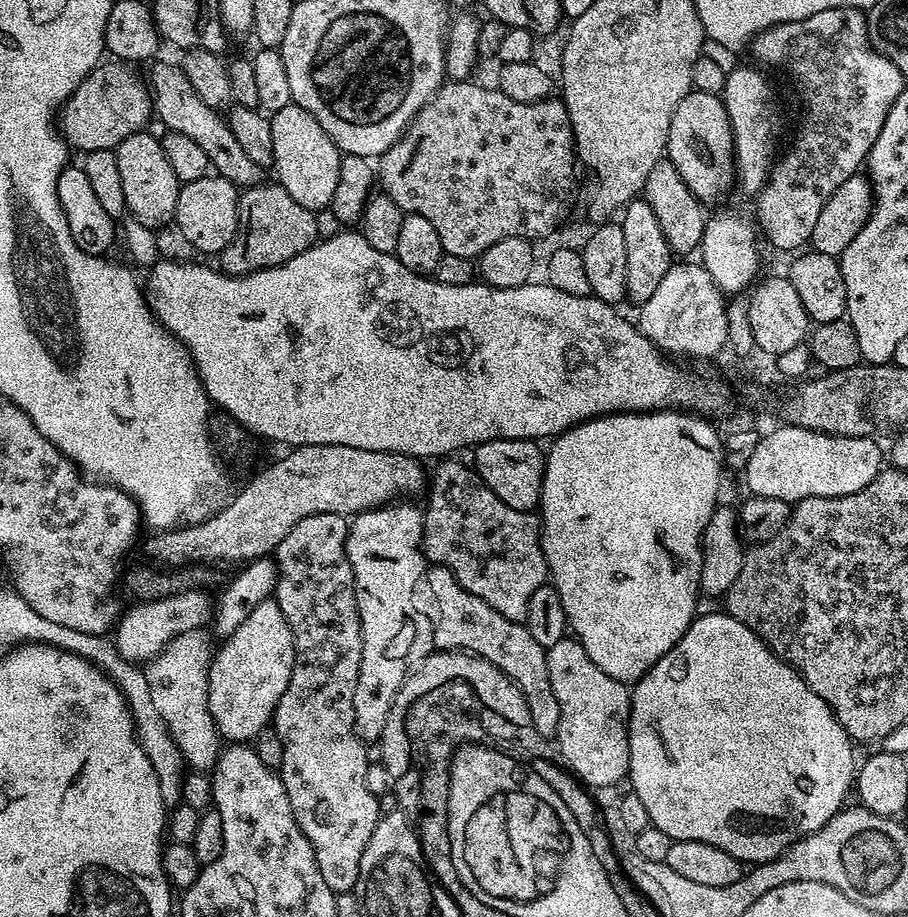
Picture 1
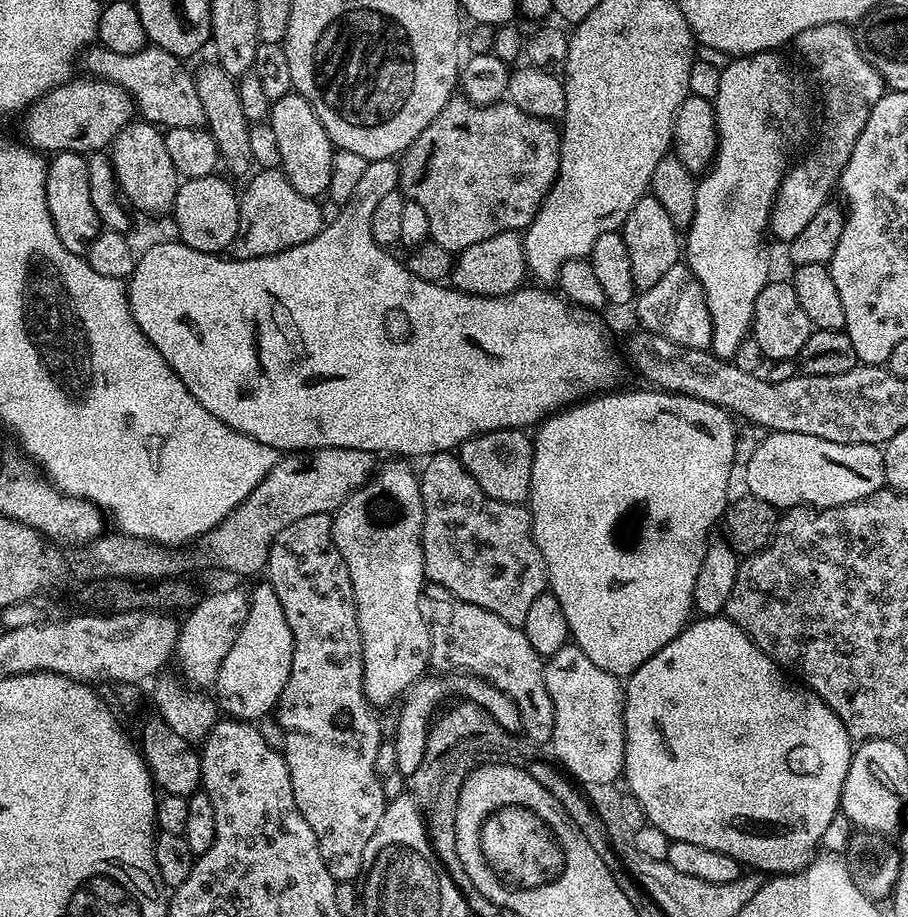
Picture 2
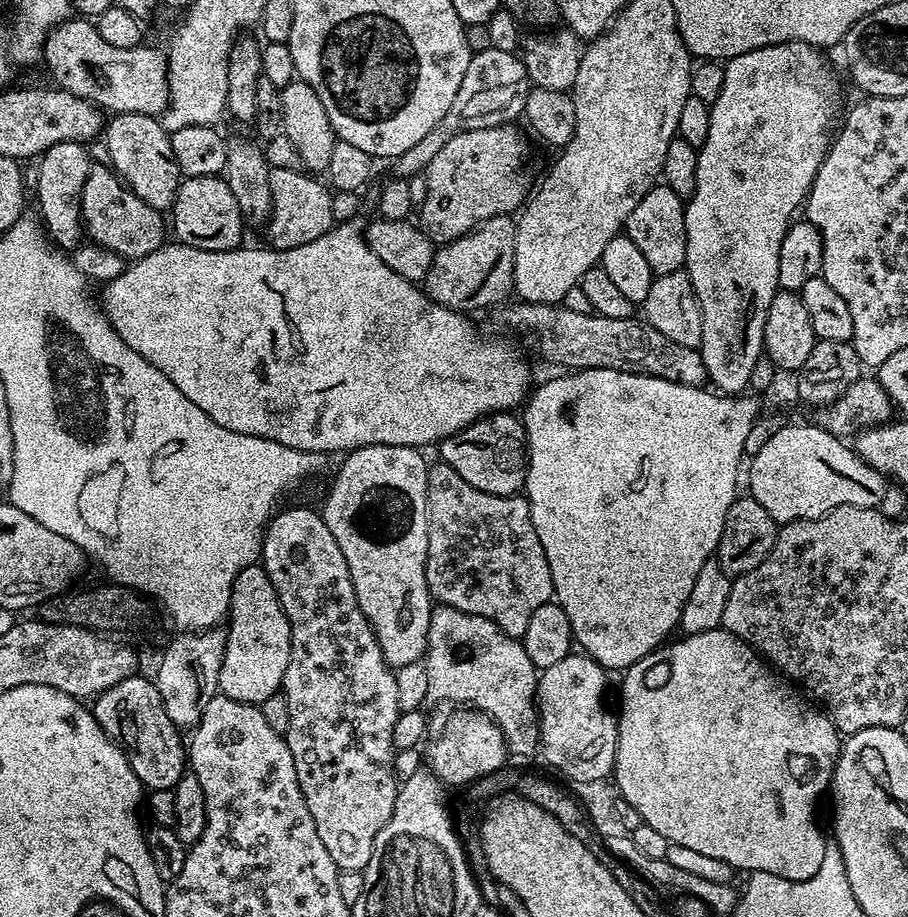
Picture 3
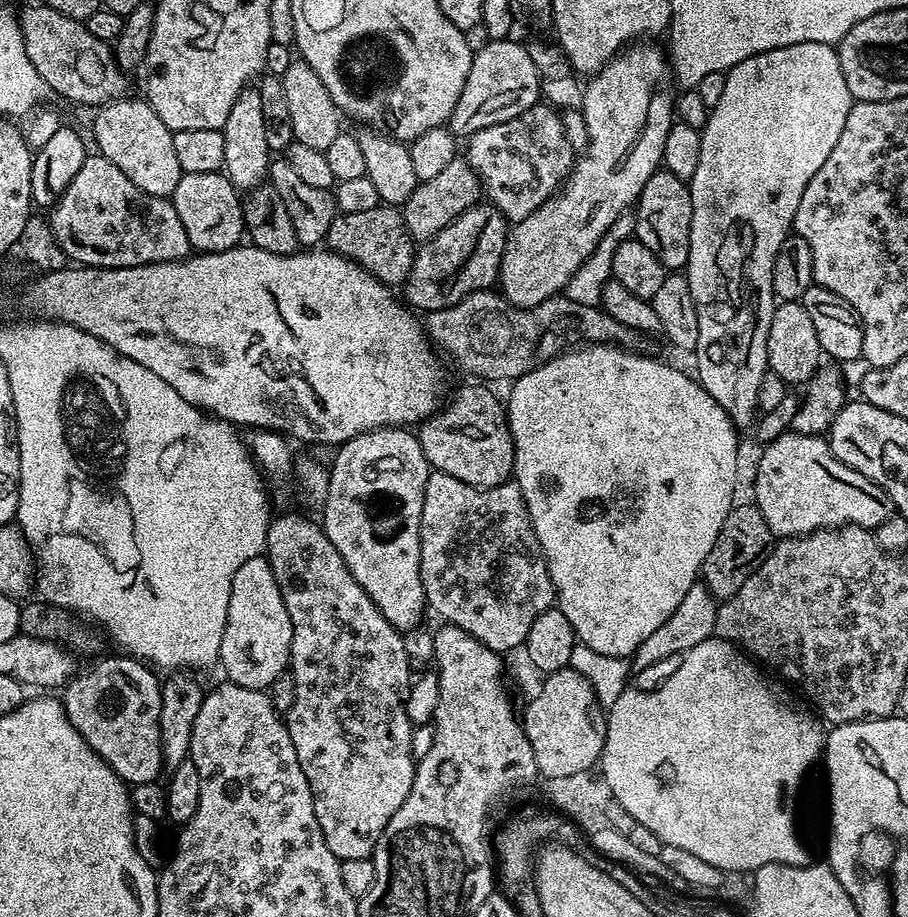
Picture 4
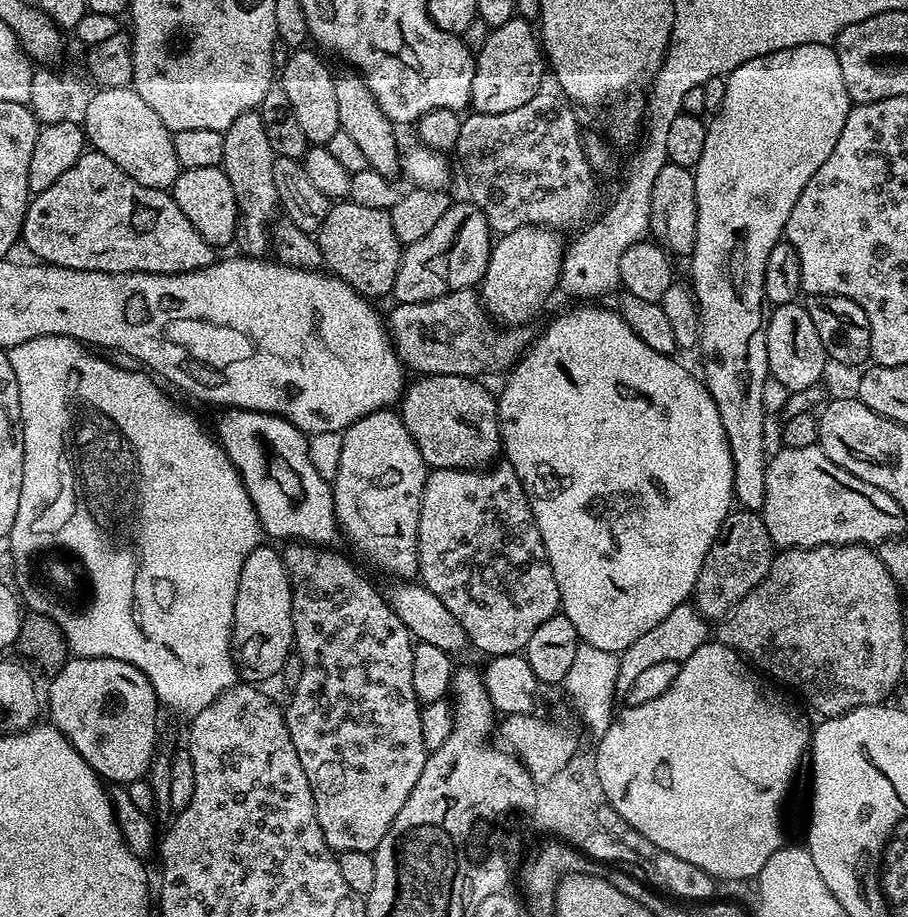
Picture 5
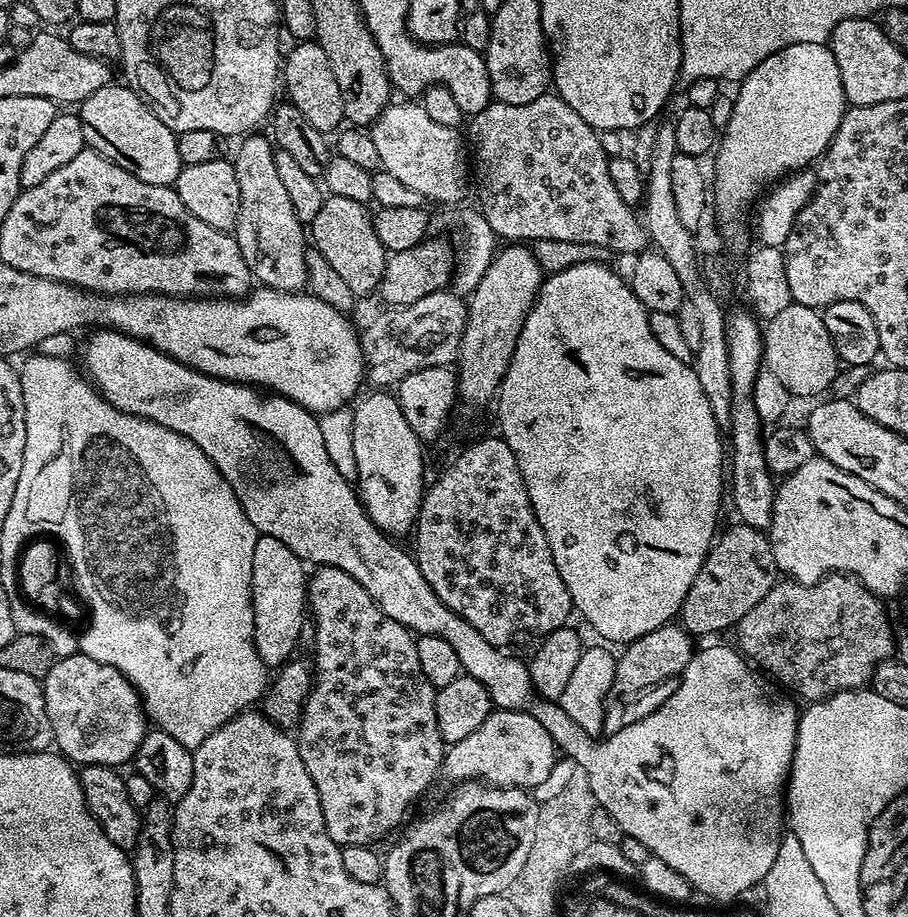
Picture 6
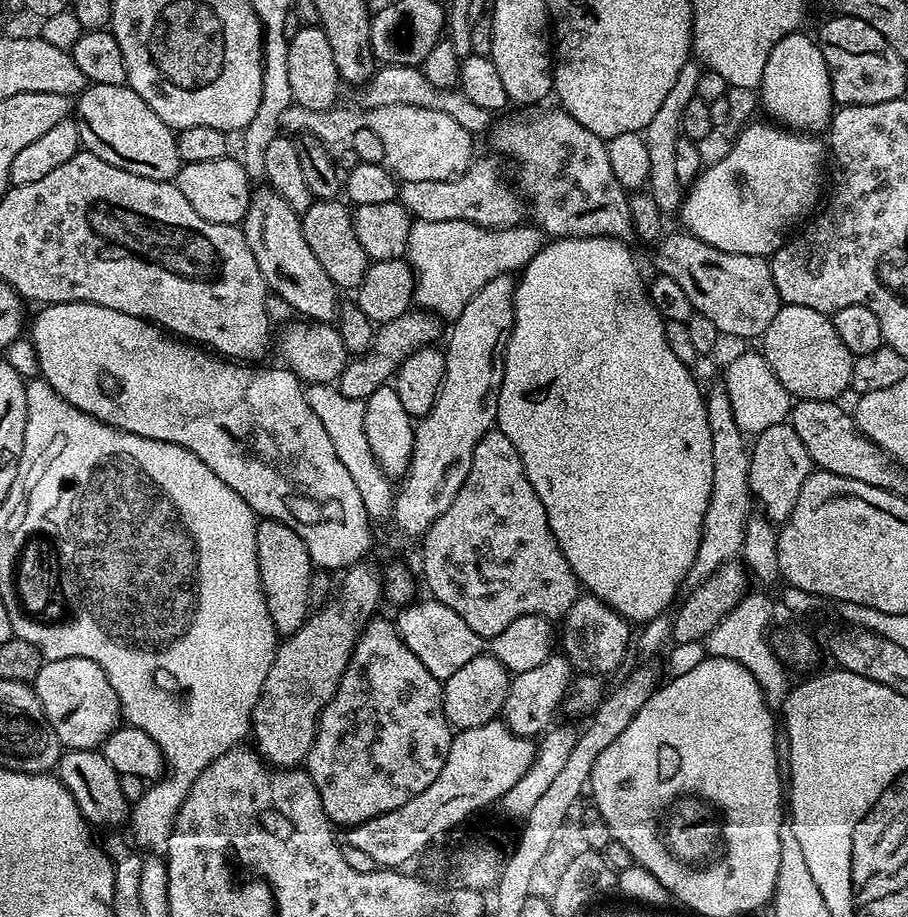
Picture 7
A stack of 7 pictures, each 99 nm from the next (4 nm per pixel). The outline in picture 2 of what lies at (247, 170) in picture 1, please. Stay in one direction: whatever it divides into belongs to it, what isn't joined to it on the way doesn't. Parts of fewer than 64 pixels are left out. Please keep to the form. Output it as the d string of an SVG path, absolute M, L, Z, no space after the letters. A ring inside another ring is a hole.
M92 46L83 53L82 64L88 67L87 75L98 80L109 80L122 86L132 95L135 111L140 112L149 124L161 129L188 126L190 128L205 127L205 119L198 90L195 89L193 73L184 69L185 61L179 56L155 46L142 49L138 54L114 54L114 50L106 50Z

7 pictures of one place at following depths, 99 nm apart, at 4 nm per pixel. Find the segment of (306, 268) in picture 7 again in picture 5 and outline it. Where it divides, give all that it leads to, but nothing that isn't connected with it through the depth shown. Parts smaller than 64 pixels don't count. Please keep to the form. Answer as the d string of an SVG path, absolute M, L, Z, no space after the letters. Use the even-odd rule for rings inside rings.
M250 111L247 112L244 115L240 115L238 119L235 119L234 122L229 126L227 131L224 133L224 143L225 143L225 149L223 151L223 162L221 164L221 167L224 169L224 173L230 180L230 186L233 187L234 189L234 196L236 200L236 204L239 207L239 212L240 212L240 218L237 223L237 229L236 229L236 239L235 243L236 246L239 246L237 248L243 255L248 255L248 256L259 256L259 257L265 257L267 255L267 252L269 251L270 248L270 226L268 230L268 222L271 220L274 212L278 210L278 205L279 205L279 200L277 198L277 187L274 186L273 182L273 162L275 160L275 152L273 150L273 147L270 146L270 140L268 137L266 137L266 130L263 129L262 125L262 120L261 116L257 111Z

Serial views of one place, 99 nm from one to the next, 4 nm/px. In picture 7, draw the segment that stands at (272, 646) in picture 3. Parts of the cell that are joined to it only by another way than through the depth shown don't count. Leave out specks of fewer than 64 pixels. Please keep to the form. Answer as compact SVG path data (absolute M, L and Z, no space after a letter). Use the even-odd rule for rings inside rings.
M261 519L256 526L256 549L258 550L258 574L277 633L287 638L295 634L310 615L308 591L312 588L314 565L302 538L277 520Z

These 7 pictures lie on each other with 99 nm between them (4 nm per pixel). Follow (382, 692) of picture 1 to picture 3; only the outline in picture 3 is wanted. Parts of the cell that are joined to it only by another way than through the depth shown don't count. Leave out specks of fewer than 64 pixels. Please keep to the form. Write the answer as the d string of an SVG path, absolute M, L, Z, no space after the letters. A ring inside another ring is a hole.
M371 444L353 448L341 459L344 461L341 462L340 469L332 480L332 489L324 500L324 508L322 507L326 526L330 526L330 534L334 534L334 542L338 542L342 558L346 558L358 606L372 624L384 661L396 670L407 663L414 663L425 655L430 614L434 607L426 582L428 557L426 494L430 464L429 461L424 461L424 454L421 449L410 446Z

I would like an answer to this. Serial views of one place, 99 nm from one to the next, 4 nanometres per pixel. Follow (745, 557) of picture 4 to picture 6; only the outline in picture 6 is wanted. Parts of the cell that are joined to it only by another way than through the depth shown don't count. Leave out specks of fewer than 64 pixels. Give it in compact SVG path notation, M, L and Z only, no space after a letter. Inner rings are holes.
M732 522L728 529L715 537L708 549L708 557L698 570L698 578L690 582L690 590L686 590L686 598L680 607L679 623L693 637L712 636L715 632L735 629L737 622L766 594L776 583L778 573L774 562L774 550L770 546L767 535L761 529Z

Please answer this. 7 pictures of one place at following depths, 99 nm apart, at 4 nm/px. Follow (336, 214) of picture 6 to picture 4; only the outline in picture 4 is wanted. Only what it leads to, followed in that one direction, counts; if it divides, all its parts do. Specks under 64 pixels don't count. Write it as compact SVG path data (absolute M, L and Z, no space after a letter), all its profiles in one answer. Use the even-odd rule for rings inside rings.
M379 206L358 213L340 212L330 222L326 244L337 256L353 260L359 268L366 269L373 278L389 286L403 285L417 250L404 225L401 209L396 206Z

